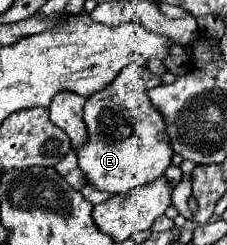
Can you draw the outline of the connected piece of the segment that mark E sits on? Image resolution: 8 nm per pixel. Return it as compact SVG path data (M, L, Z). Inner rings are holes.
M136 64L120 70L116 80L92 94L84 104L84 122L90 140L76 150L80 170L98 190L120 194L160 178L172 162L172 146L166 134L164 116L156 112L148 90L160 86L160 76Z

